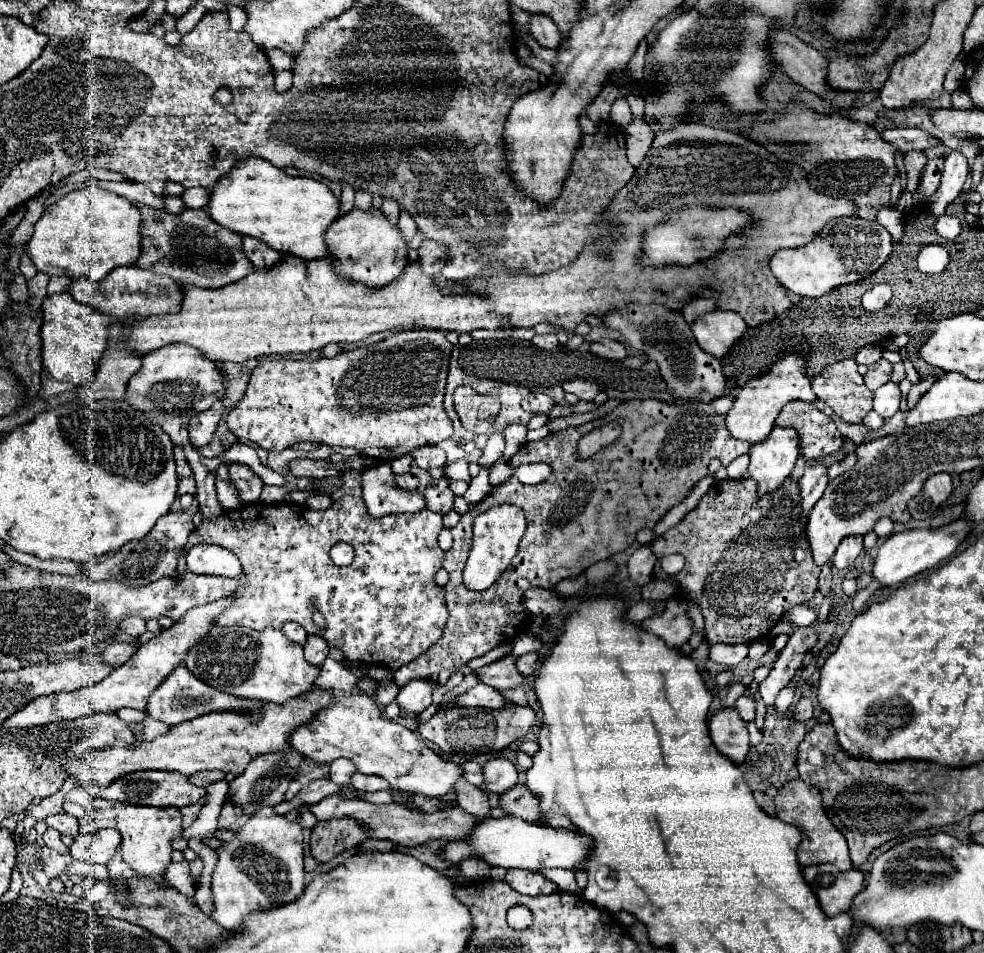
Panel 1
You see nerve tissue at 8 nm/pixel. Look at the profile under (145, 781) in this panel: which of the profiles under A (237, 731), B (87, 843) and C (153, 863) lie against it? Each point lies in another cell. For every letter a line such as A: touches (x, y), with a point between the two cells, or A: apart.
A: touches (142, 770)
B: apart
C: touches (144, 804)

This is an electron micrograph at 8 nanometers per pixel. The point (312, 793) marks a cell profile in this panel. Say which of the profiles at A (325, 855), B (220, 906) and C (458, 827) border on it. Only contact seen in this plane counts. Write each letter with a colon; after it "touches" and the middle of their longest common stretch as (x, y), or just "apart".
A: apart
B: touches (277, 812)
C: touches (325, 797)

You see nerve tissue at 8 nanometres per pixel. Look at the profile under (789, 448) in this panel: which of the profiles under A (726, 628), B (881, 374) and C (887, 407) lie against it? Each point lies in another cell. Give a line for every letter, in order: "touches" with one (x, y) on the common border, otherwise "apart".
A: touches (767, 493)
B: apart
C: apart

